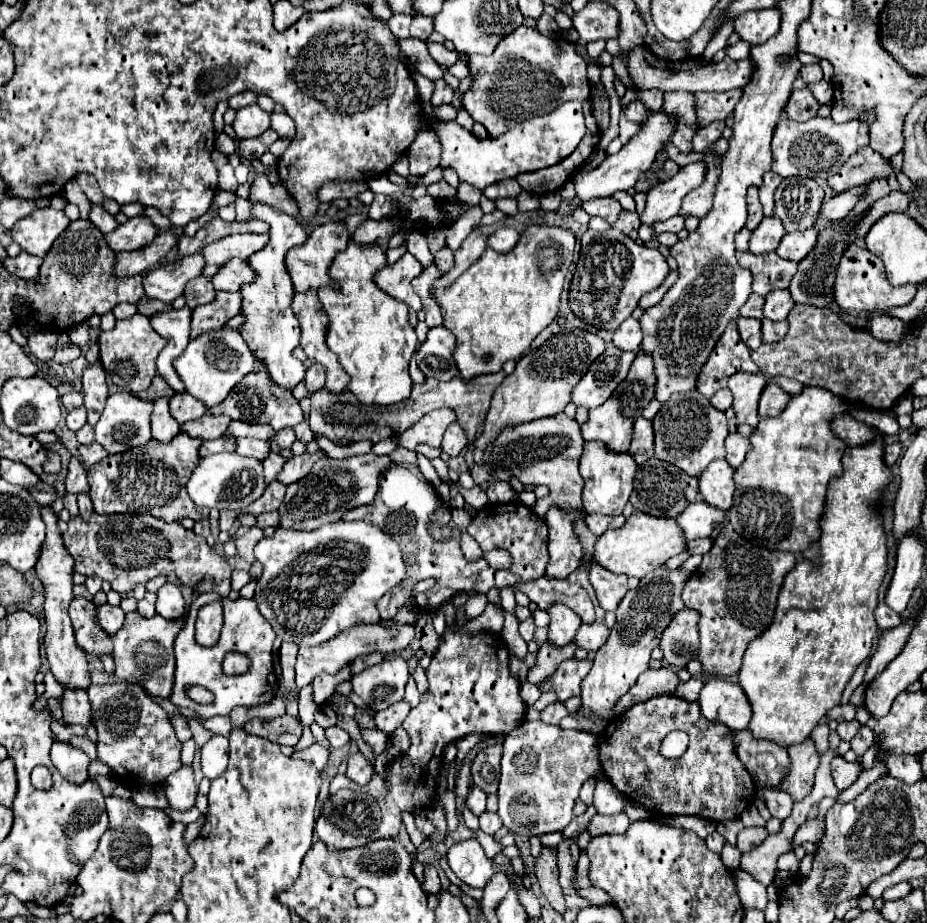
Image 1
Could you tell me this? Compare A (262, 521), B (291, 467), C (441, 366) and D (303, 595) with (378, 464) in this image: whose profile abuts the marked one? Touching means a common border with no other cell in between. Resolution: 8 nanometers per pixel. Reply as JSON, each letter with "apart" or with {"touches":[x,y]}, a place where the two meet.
{"A":{"touches":[279,517]},"B":{"touches":[308,473]},"C":"apart","D":{"touches":[308,530]}}

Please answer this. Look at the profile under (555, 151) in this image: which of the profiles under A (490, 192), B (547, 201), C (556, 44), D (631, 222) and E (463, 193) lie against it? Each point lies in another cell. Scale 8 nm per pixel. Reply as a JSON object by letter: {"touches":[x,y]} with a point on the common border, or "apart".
{"A":{"touches":[498,181]},"B":"apart","C":{"touches":[543,114]},"D":"apart","E":{"touches":[471,185]}}

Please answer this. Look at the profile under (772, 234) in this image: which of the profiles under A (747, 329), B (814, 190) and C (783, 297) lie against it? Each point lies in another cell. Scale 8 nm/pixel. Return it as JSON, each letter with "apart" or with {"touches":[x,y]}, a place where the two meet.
{"A":"apart","B":{"touches":[781,222]},"C":"apart"}

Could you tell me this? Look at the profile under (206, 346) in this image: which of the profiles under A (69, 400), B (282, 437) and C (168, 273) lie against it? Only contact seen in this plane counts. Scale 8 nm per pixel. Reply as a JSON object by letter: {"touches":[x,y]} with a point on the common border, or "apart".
{"A":"apart","B":"apart","C":"apart"}

